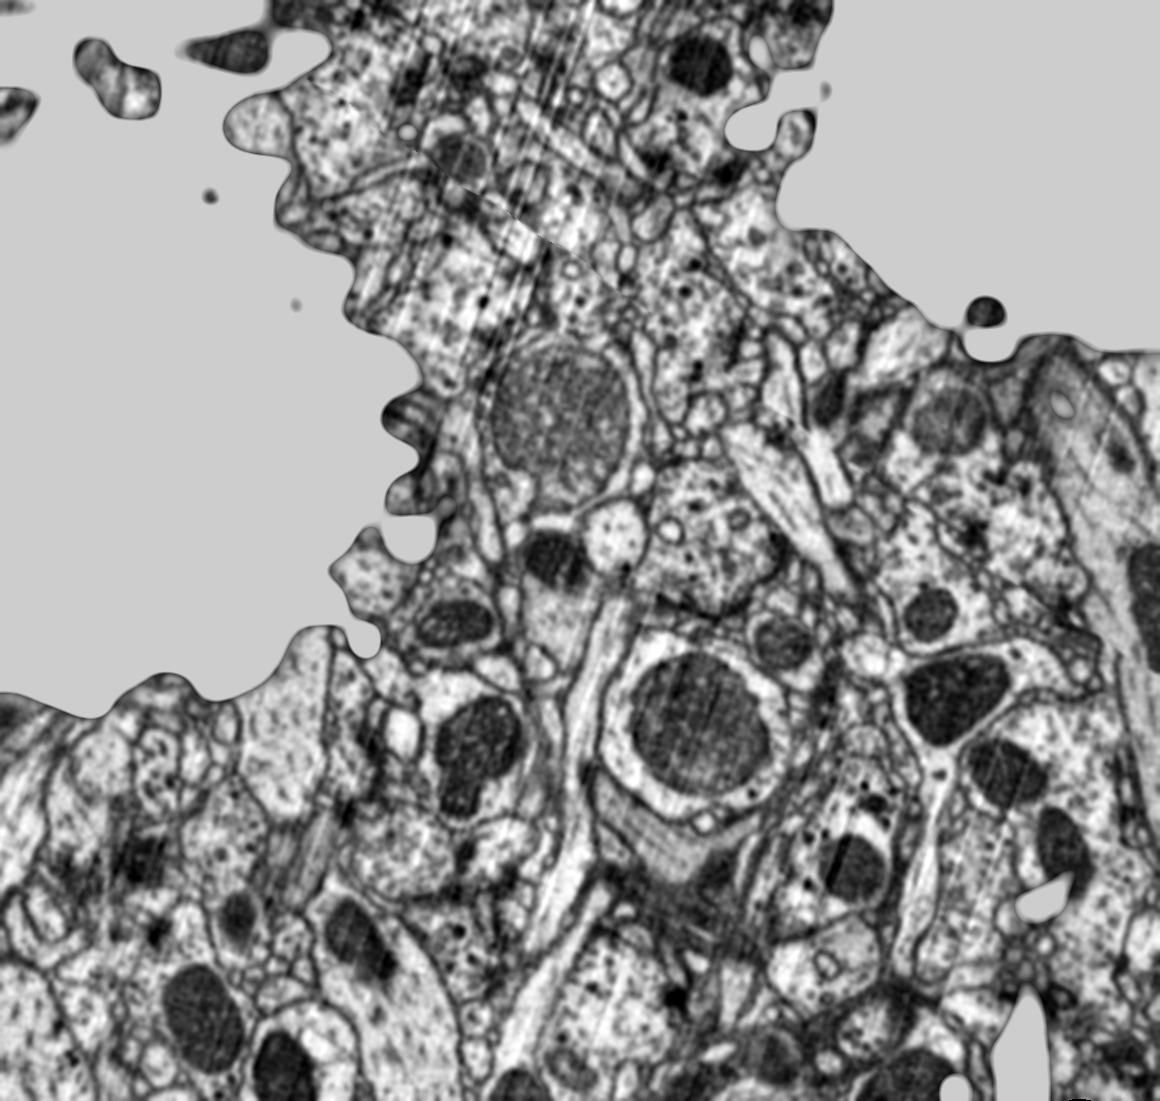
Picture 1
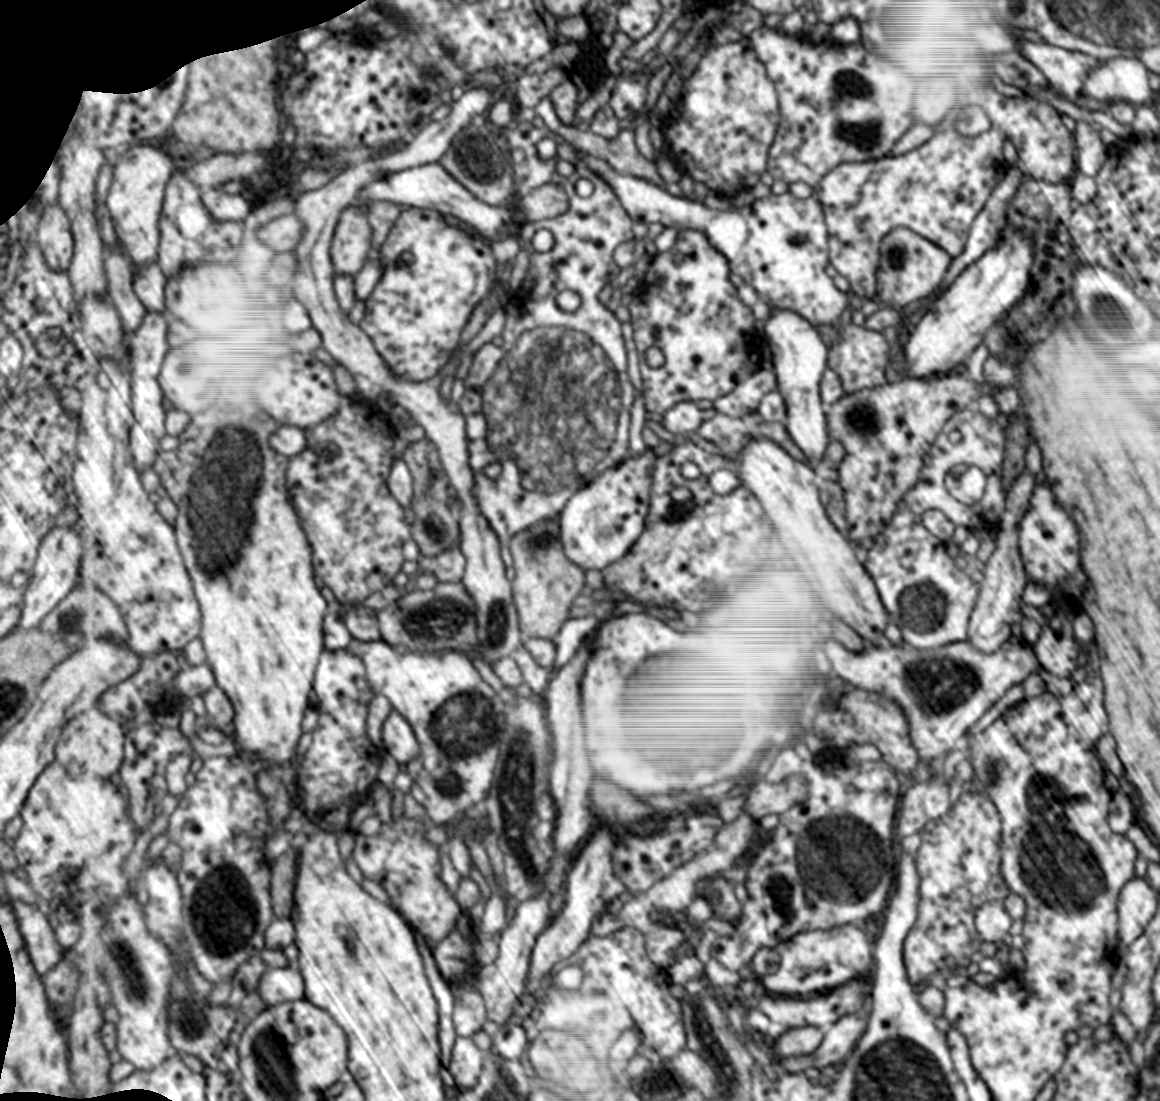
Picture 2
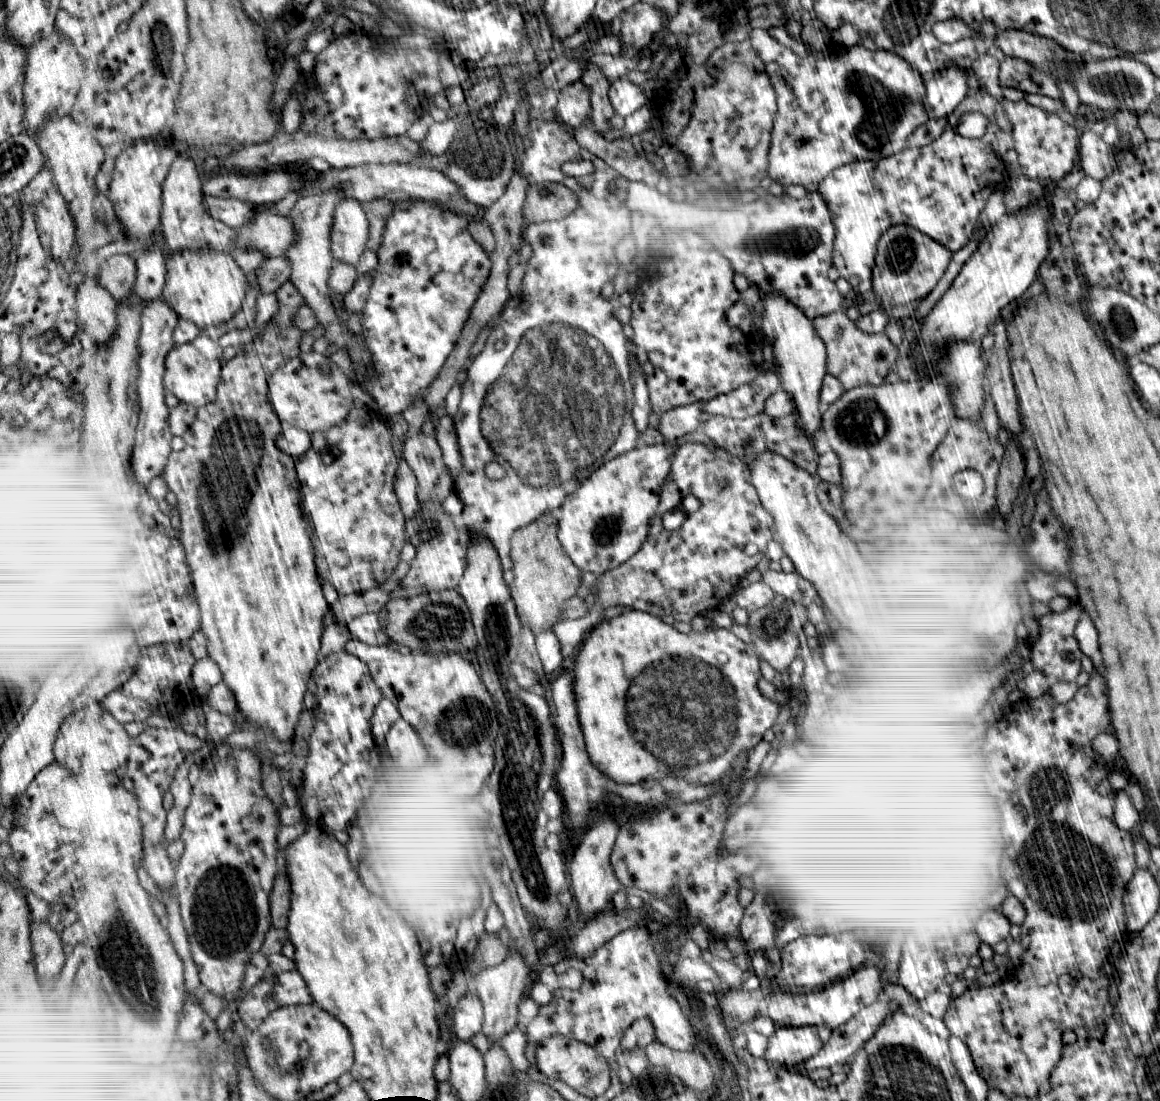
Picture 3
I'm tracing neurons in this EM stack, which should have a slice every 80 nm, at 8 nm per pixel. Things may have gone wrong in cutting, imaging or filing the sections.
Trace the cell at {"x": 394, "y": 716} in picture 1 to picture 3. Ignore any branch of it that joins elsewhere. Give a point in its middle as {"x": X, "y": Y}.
{"x": 404, "y": 744}

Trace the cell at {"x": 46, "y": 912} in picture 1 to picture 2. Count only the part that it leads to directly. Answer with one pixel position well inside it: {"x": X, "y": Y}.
{"x": 32, "y": 925}

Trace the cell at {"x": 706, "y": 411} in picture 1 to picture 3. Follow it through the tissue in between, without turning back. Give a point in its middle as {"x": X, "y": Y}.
{"x": 675, "y": 424}

